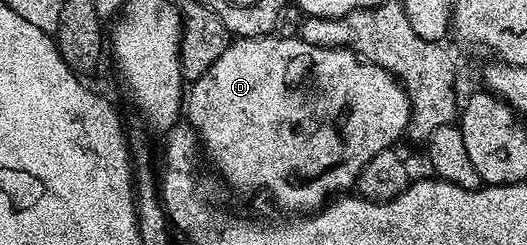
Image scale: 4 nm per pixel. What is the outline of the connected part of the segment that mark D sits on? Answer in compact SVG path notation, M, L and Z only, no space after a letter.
M271 34L271 35L268 35L268 36L247 36L247 37L245 37L245 38L238 38L238 39L235 39L235 40L234 40L234 41L233 41L233 42L232 42L232 43L231 43L231 44L229 44L229 46L227 46L227 47L226 47L226 49L225 49L225 50L224 50L224 54L220 54L220 58L216 58L216 62L212 62L212 66L211 66L211 67L210 67L210 69L208 69L208 71L207 71L207 72L206 72L206 73L204 73L204 75L203 75L203 76L202 76L202 77L200 77L200 78L199 78L199 80L195 80L195 81L193 81L193 83L191 83L191 84L190 84L190 85L189 85L189 88L188 88L188 95L187 95L187 96L186 96L186 97L185 97L185 100L184 100L184 116L185 116L185 119L187 119L187 118L188 118L188 119L190 119L190 120L187 120L187 121L188 121L188 124L189 124L189 127L191 127L191 128L193 128L193 130L194 130L194 134L195 134L195 137L196 137L196 140L197 140L197 143L198 143L198 144L199 144L199 145L200 145L200 148L201 148L201 151L202 151L202 152L203 152L203 153L204 153L204 156L205 156L205 152L204 152L204 151L206 151L206 156L207 156L207 158L208 158L208 159L210 159L210 164L211 164L211 166L212 166L212 167L214 167L214 168L215 168L215 170L216 170L216 171L218 171L218 172L219 172L219 174L220 174L220 175L222 175L222 180L223 180L223 182L224 182L224 183L226 183L226 184L227 184L227 186L228 186L228 187L230 187L230 188L231 188L231 190L232 190L232 191L234 191L234 192L267 192L267 194L268 194L268 195L270 195L270 196L271 196L271 198L272 198L272 199L274 199L274 200L275 200L275 202L276 202L276 203L278 203L278 204L279 204L279 206L280 206L280 207L282 207L282 208L283 208L283 210L284 210L284 211L286 211L286 212L283 212L283 213L286 213L286 214L309 214L309 213L311 213L311 212L317 212L317 211L318 211L318 209L319 209L319 208L321 208L321 207L322 207L322 205L323 205L323 204L325 204L325 203L327 203L327 201L329 201L329 200L330 200L330 199L331 199L331 196L332 196L332 194L346 194L346 193L349 193L349 192L350 192L350 191L351 191L351 189L353 189L353 188L354 188L354 187L355 187L355 185L357 185L357 183L358 183L358 175L359 175L359 174L360 174L360 170L364 170L364 166L365 166L365 165L366 165L366 163L367 163L367 162L368 162L368 158L376 158L376 154L380 154L380 150L384 150L384 149L385 149L385 148L394 148L394 147L395 147L395 145L397 145L397 143L396 143L396 142L397 142L397 140L398 140L398 139L400 139L400 138L401 138L401 136L403 136L403 137L405 137L405 136L406 136L406 135L407 135L407 132L408 132L408 129L409 129L409 126L410 126L410 99L409 99L409 98L408 98L408 94L407 94L407 93L406 93L406 90L405 90L405 88L403 88L403 86L402 86L402 81L401 81L401 80L399 80L399 79L398 79L398 77L396 77L396 76L394 76L394 75L393 75L393 74L391 74L391 73L390 73L390 72L389 72L389 70L388 70L388 69L386 69L386 68L381 68L381 67L380 67L380 66L376 66L376 65L375 65L375 64L367 64L367 63L366 63L366 61L365 61L365 60L363 60L363 59L362 59L362 57L361 57L361 56L357 56L357 55L356 55L356 53L355 53L355 52L351 52L351 51L350 51L350 49L348 49L348 48L325 48L325 47L324 47L324 46L312 46L312 45L311 45L311 44L309 44L309 43L308 43L308 42L304 42L304 41L303 41L303 40L302 40L302 39L300 39L300 38L292 38L292 37L282 37L282 36L279 36L279 35L277 35L277 34Z

